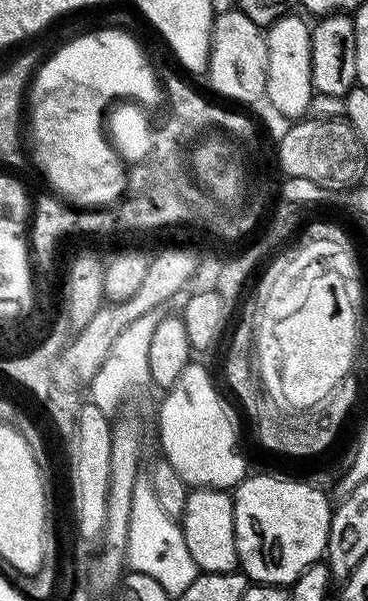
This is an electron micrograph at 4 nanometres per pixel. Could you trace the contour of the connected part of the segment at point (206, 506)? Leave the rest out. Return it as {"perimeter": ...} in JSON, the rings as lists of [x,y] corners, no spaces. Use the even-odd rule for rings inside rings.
{"perimeter":[[[197,488],[188,491],[181,517],[185,546],[193,554],[193,562],[200,573],[233,572],[239,568],[235,541],[235,502],[232,493],[217,488]]]}

